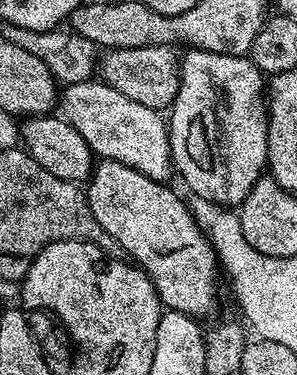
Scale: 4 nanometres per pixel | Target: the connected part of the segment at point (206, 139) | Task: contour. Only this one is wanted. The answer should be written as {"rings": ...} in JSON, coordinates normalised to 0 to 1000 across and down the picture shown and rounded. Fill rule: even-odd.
{"rings":[[[650,128],[623,139],[603,163],[603,240],[566,304],[582,440],[650,520],[788,555],[825,533],[899,440],[902,304],[889,200],[838,152]]]}

